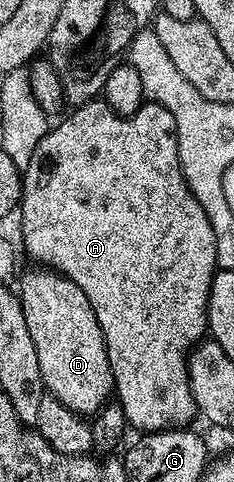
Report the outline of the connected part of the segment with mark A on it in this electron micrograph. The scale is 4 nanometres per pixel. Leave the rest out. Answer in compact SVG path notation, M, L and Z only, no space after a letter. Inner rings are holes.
M91 100L75 105L70 115L67 113L59 126L51 125L46 131L44 140L40 140L40 144L36 144L36 152L32 152L32 160L28 160L28 164L22 170L22 200L20 203L20 215L22 214L22 242L26 245L26 250L35 258L35 263L41 264L43 267L56 270L63 274L68 280L72 280L80 288L80 292L84 292L84 296L88 296L88 300L92 304L92 312L96 316L96 320L100 324L100 328L104 332L104 344L108 352L108 364L112 368L112 376L114 377L114 394L119 406L122 407L127 423L131 427L134 426L138 432L153 432L156 430L177 430L186 428L191 425L190 421L196 418L196 409L193 400L192 388L189 386L189 372L187 370L187 358L191 350L207 337L208 327L206 324L206 309L208 308L208 296L212 288L212 280L218 266L218 253L216 252L216 232L212 228L212 224L208 220L208 216L204 212L204 208L194 199L194 195L190 193L190 189L186 187L186 181L182 179L182 169L180 168L180 160L178 159L178 133L176 132L176 120L172 120L172 112L168 112L168 108L160 108L155 102L146 102L137 110L131 118L122 118L118 114L112 112L112 108L108 108L105 102L101 100Z

